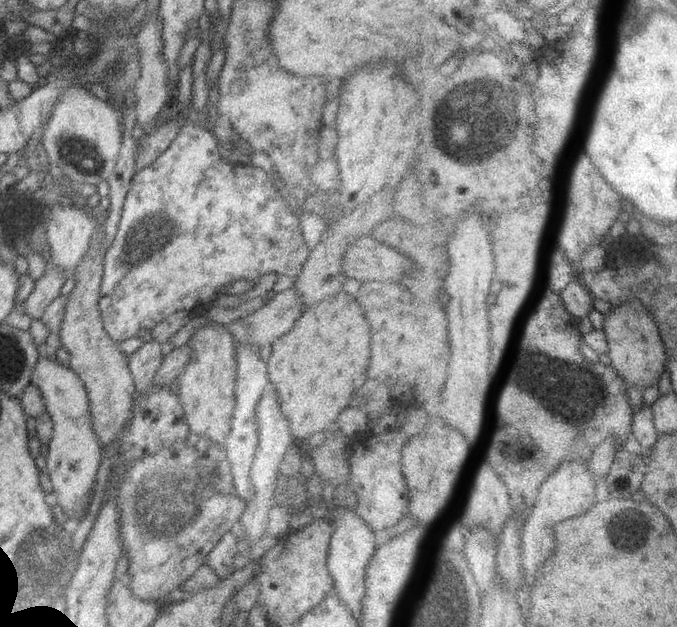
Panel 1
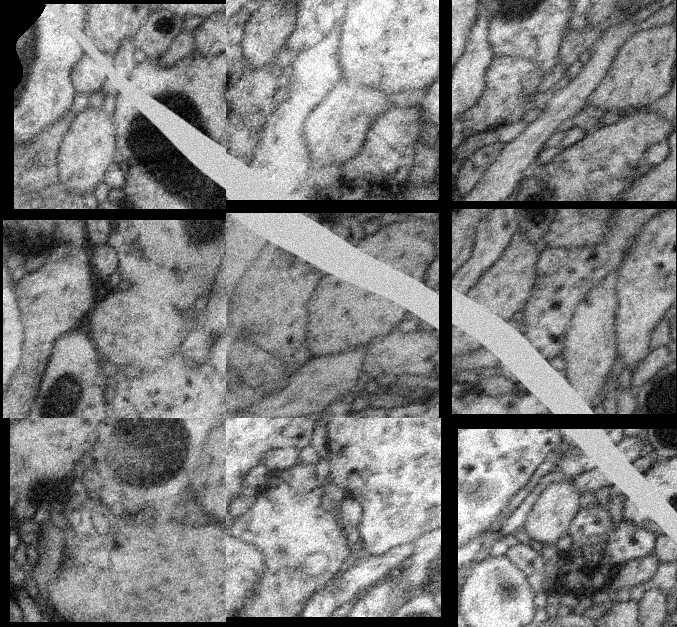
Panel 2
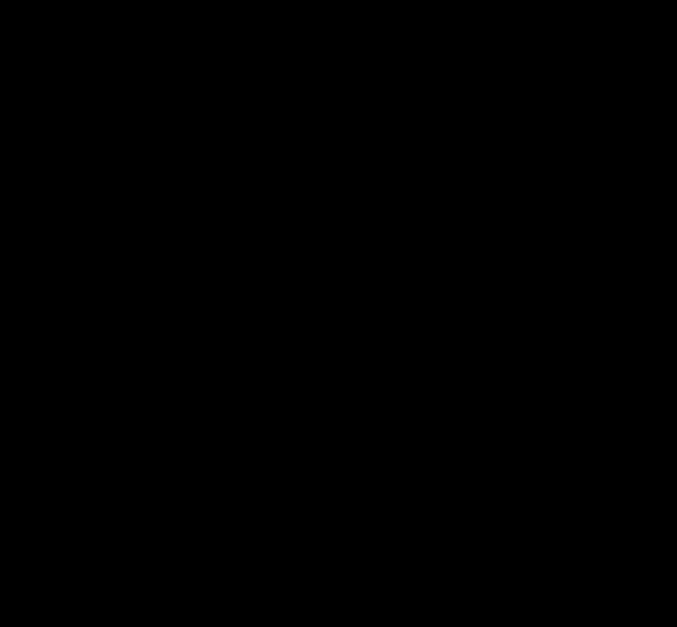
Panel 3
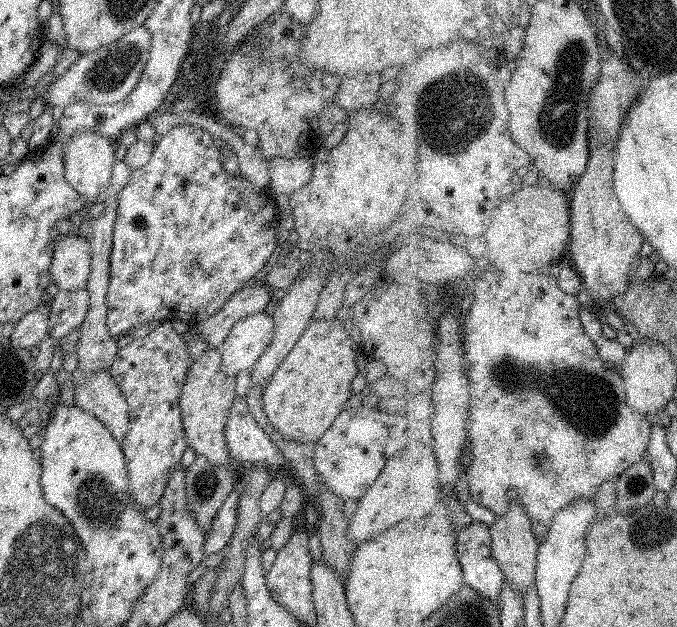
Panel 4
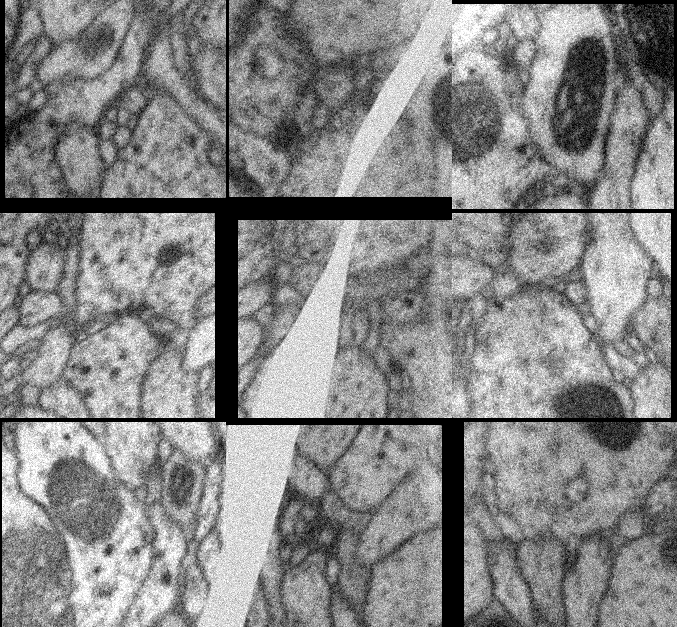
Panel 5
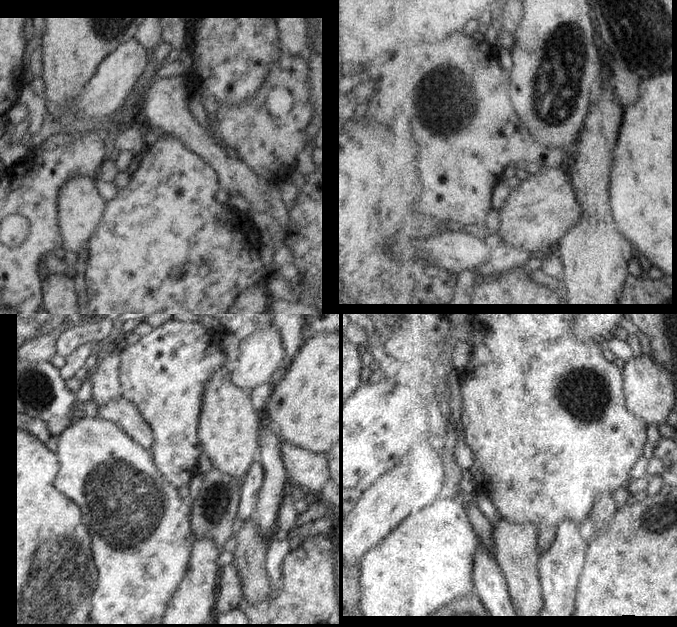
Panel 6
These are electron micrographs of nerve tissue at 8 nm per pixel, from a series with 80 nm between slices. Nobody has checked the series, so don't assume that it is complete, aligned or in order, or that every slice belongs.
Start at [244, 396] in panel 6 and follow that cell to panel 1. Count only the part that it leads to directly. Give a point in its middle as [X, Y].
[207, 392]

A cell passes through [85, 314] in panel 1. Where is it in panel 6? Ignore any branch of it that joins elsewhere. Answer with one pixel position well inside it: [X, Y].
[121, 412]

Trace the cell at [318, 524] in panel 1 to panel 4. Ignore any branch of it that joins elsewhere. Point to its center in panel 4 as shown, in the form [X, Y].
[289, 581]

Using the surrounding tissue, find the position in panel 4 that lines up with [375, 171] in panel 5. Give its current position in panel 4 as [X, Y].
[367, 177]

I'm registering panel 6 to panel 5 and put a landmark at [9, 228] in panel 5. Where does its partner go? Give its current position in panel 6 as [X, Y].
[18, 247]

